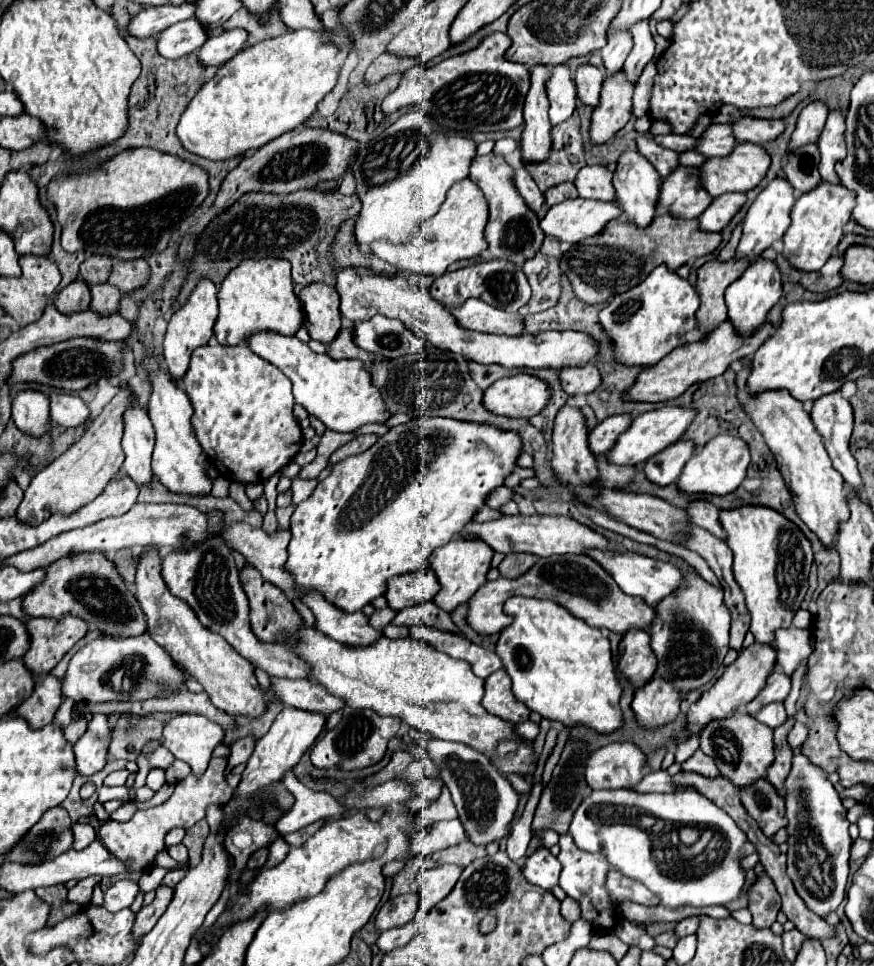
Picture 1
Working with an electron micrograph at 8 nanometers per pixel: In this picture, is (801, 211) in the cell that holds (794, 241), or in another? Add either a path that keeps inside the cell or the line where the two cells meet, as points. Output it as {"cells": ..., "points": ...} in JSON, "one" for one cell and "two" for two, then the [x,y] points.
{"cells":"one","points":[[797,220]]}

